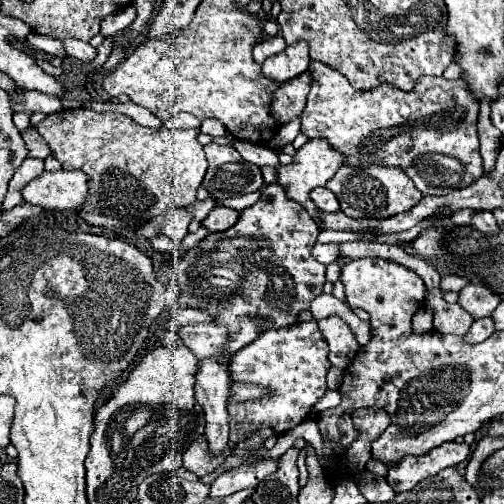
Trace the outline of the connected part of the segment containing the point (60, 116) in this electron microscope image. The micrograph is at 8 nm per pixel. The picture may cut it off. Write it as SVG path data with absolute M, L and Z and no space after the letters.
M92 109L52 113L36 129L48 141L62 169L82 171L90 177L88 197L78 215L88 225L116 233L134 231L172 207L192 205L208 169L204 149L198 143L200 129L150 129L126 115L96 113Z

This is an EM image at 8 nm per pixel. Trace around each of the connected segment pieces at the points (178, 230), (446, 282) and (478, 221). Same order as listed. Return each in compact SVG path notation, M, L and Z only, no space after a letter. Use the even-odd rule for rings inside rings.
M178 209L172 213L168 223L164 225L164 235L168 235L174 241L182 241L188 233L188 223L192 221L192 215L186 209Z
M446 275L442 279L442 291L460 291L462 287L466 287L470 281L466 277L458 277L458 275Z
M476 211L472 219L472 227L482 233L498 233L498 223L490 211Z

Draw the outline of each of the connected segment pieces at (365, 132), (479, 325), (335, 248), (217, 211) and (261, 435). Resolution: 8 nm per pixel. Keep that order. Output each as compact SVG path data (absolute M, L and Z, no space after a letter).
M312 61L312 87L308 93L308 103L302 117L302 133L310 139L324 137L330 145L338 147L346 153L346 163L350 165L394 165L402 167L406 175L414 181L416 189L422 195L446 195L454 189L464 189L472 185L478 177L482 177L482 157L478 151L478 99L474 93L466 89L466 81L462 79L444 79L444 77L422 77L414 87L424 87L422 91L400 91L390 85L380 85L370 93L356 91L346 77L338 71L328 69L326 65Z
M486 317L486 319L476 319L470 333L466 335L466 341L470 343L480 343L480 341L486 341L492 333L494 333L494 321L492 317Z
M316 243L316 247L312 249L314 253L314 259L324 263L324 265L330 265L332 261L336 261L340 257L340 245L338 243L328 243L328 245L320 245Z
M214 207L210 211L210 215L202 223L208 227L208 231L214 233L214 231L226 231L226 229L230 229L238 221L238 217L240 217L240 213L234 211L234 209Z
M316 321L298 323L294 329L268 329L258 337L254 343L246 345L238 353L234 353L230 363L230 377L244 383L258 383L270 389L270 397L262 401L248 401L248 403L228 403L230 413L230 443L228 449L220 455L210 455L206 439L194 441L184 453L184 467L198 477L212 473L218 465L226 461L230 455L244 455L248 451L262 449L264 439L270 435L280 435L296 425L300 425L310 409L324 397L328 391L326 387L326 373L332 367L328 361L328 347L326 341L316 325Z

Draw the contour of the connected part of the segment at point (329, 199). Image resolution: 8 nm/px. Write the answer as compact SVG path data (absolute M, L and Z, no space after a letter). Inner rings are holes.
M326 187L314 189L314 191L310 193L310 199L316 203L316 207L318 207L320 211L332 213L332 211L338 211L338 209L340 209L338 199L336 199L334 193L330 193L330 189L326 189Z

